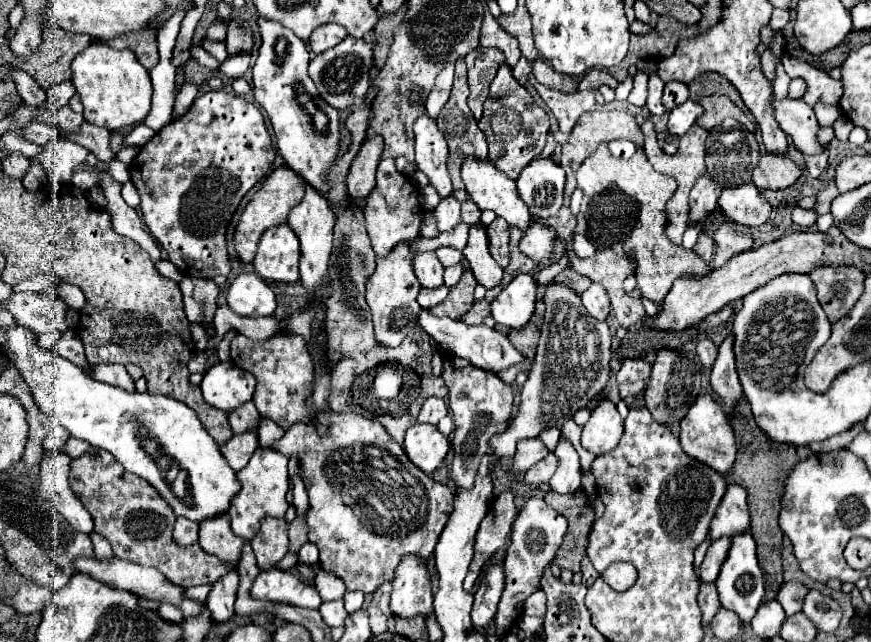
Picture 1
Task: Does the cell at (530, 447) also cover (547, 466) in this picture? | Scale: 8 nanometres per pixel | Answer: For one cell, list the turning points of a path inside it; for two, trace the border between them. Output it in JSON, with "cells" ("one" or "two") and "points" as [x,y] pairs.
{"cells":"two","points":[[521,479],[522,475],[533,464],[543,460],[550,453]]}

